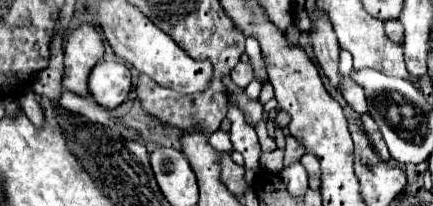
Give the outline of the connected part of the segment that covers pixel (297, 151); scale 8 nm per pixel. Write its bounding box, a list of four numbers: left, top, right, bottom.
[284,135,306,167]

